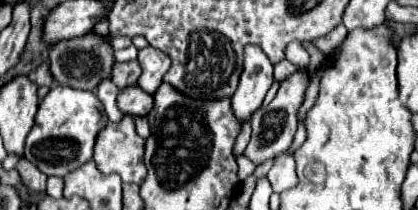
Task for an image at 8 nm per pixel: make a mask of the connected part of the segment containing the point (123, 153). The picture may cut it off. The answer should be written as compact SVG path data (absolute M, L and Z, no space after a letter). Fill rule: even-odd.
M126 115L120 125L106 127L98 135L94 161L104 175L116 173L124 183L142 185L146 175L144 139L136 133L130 115Z

